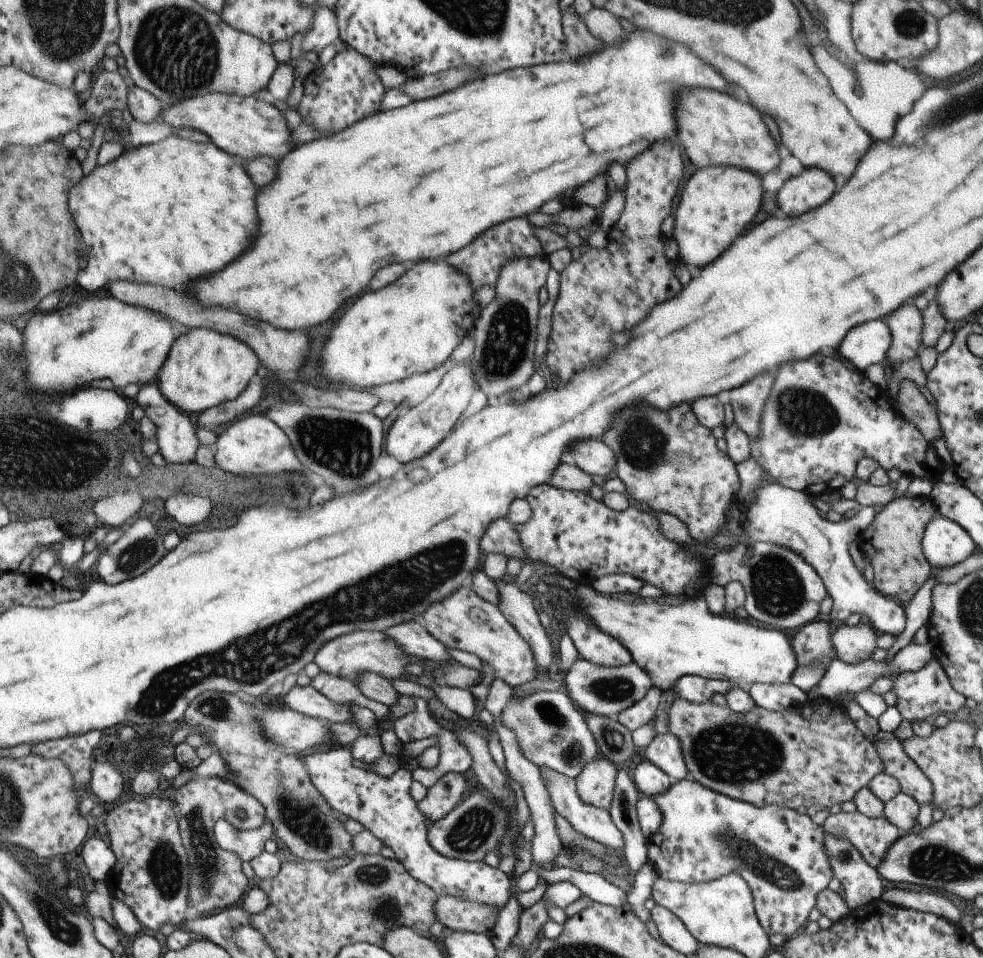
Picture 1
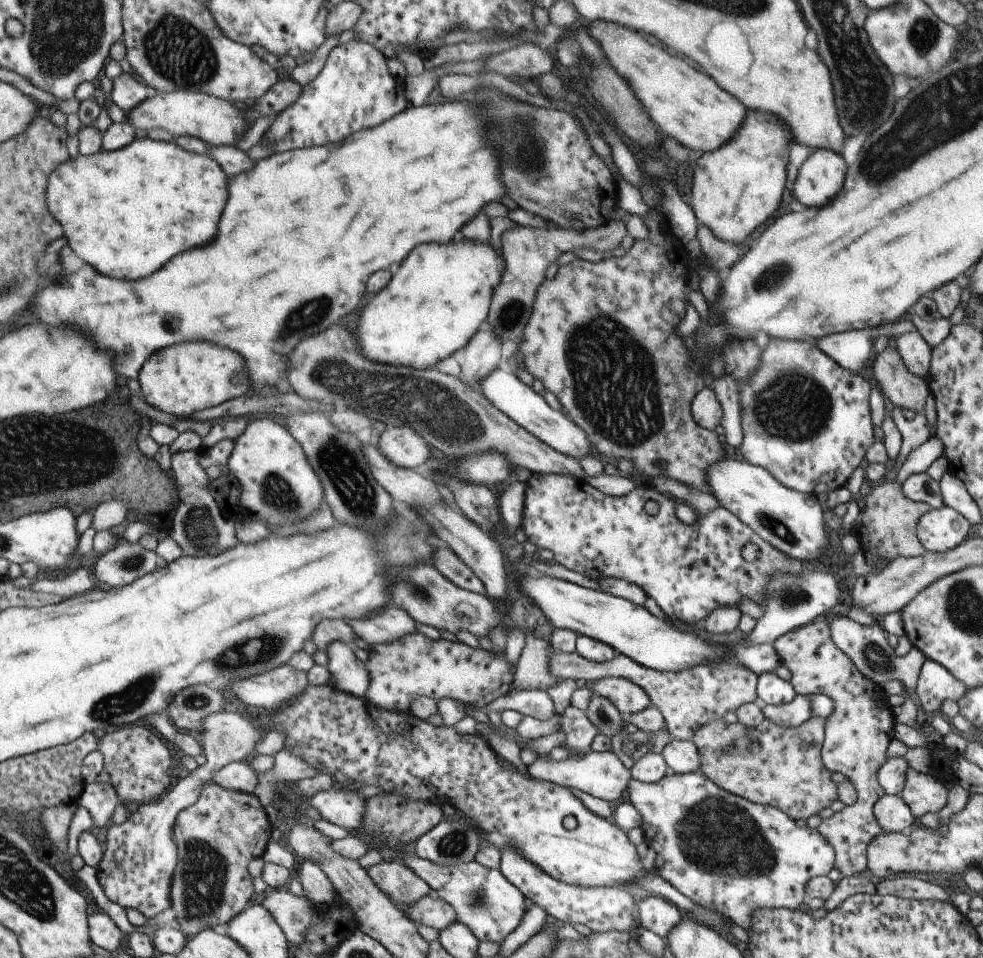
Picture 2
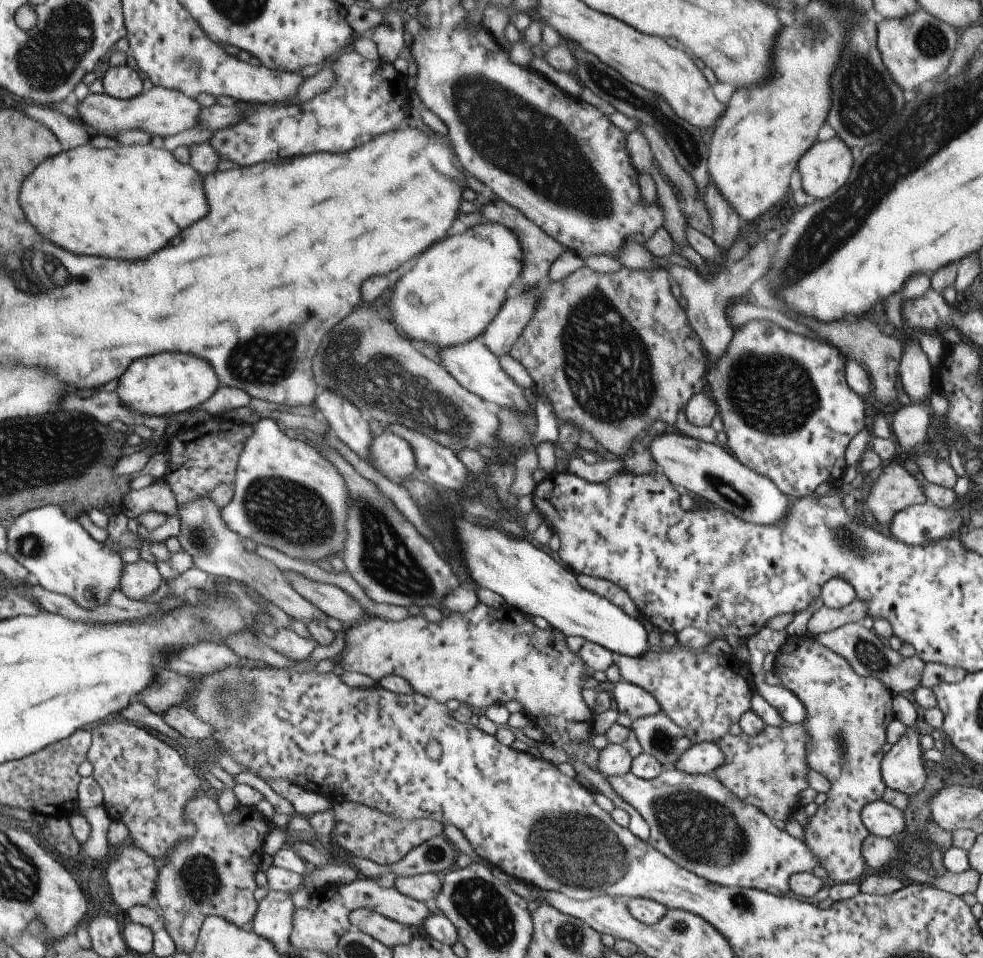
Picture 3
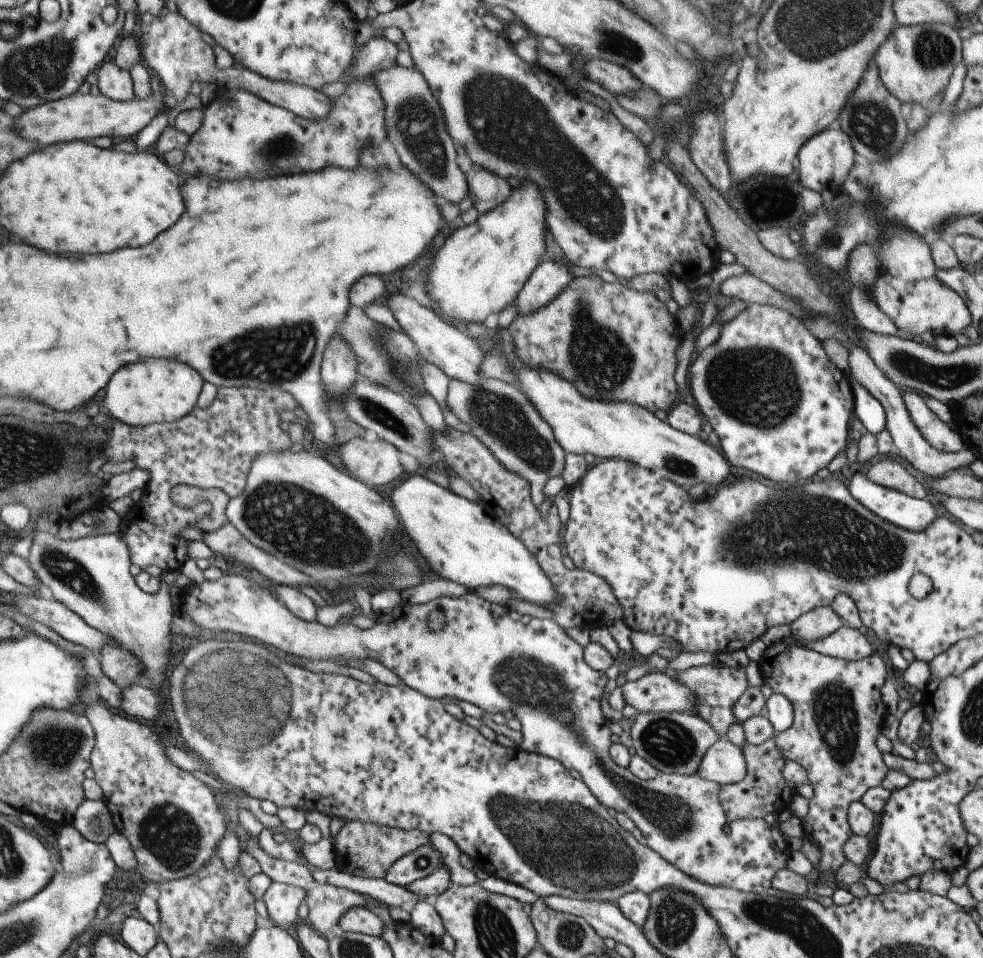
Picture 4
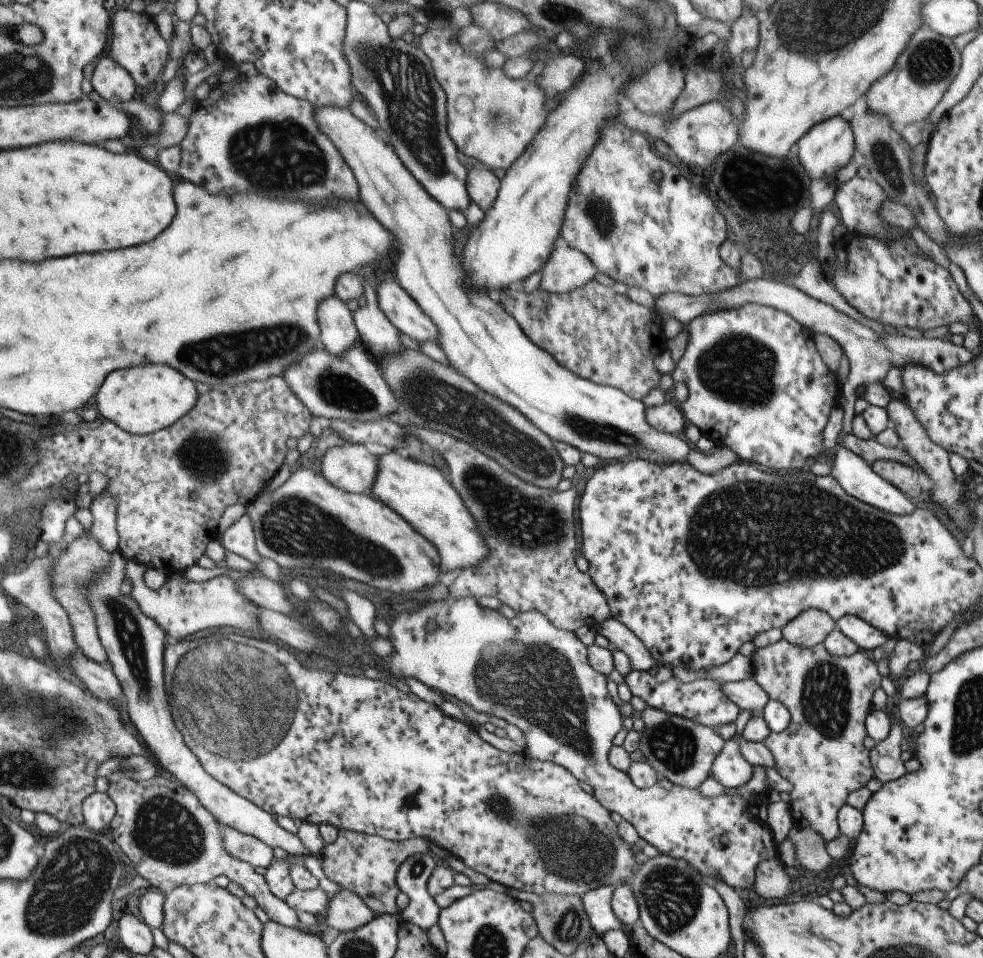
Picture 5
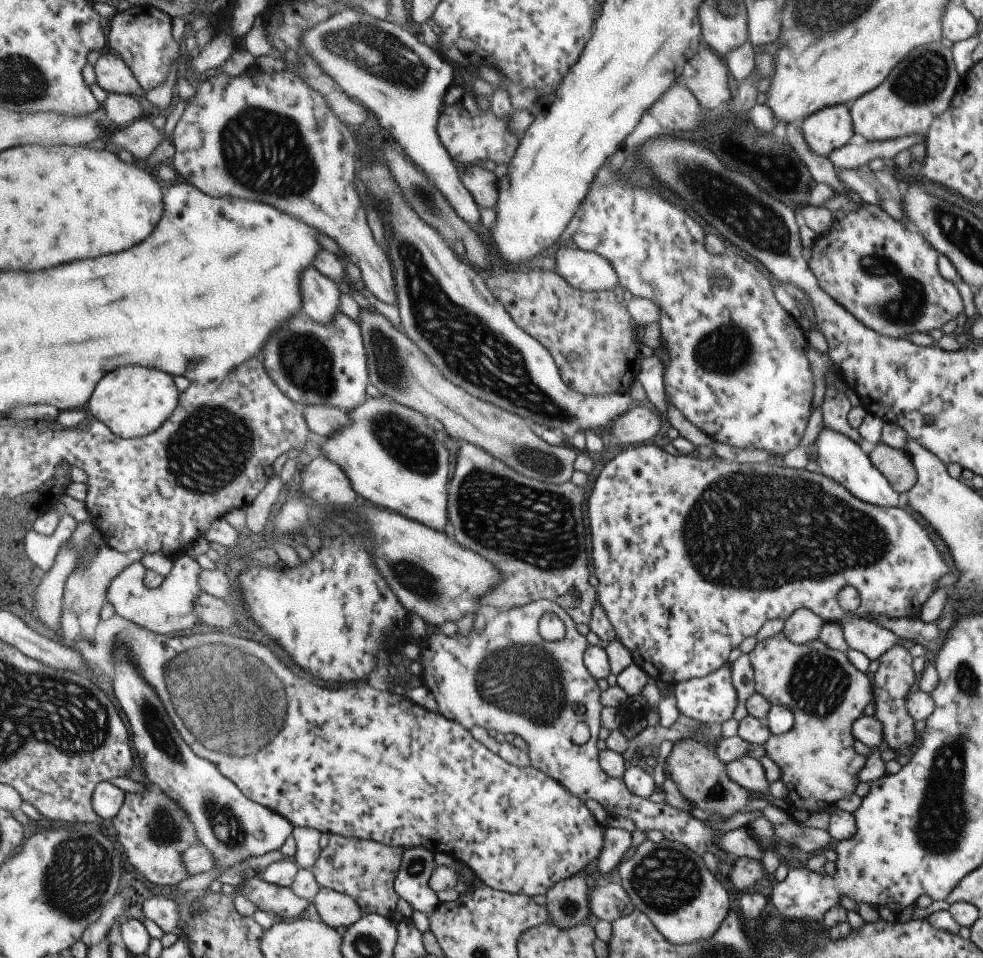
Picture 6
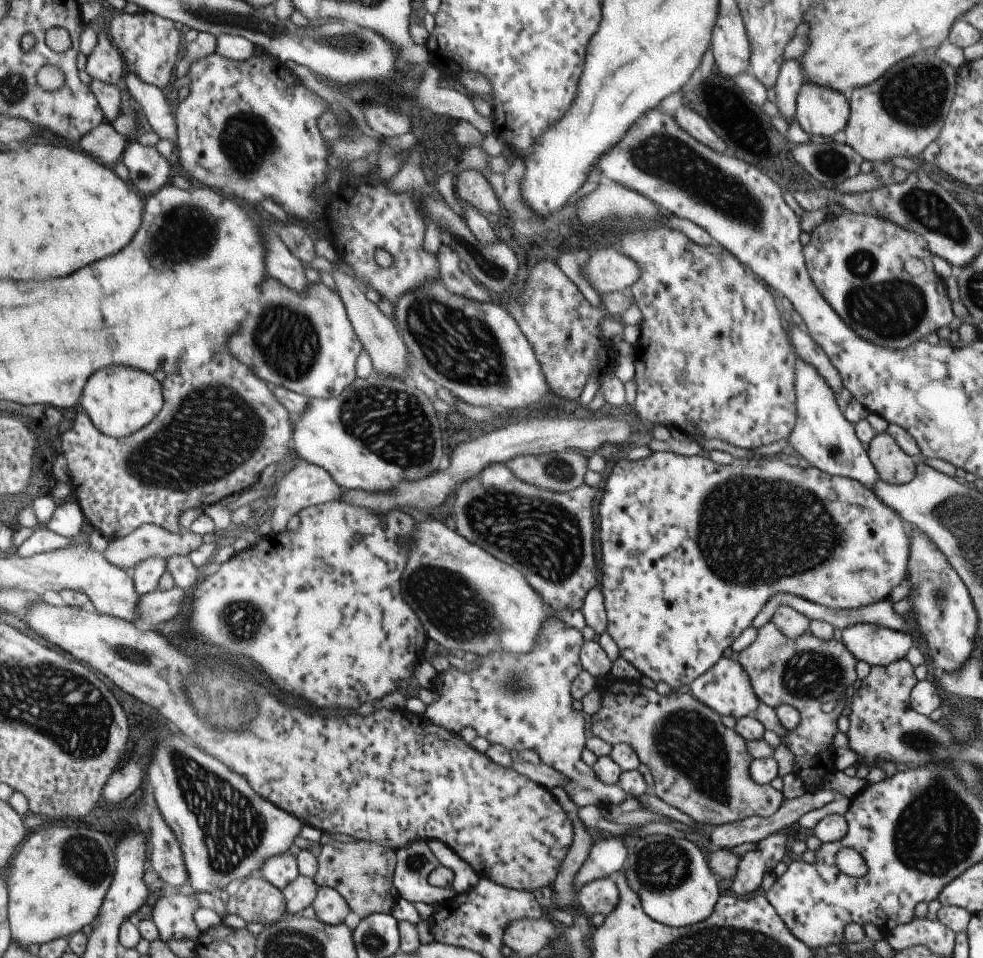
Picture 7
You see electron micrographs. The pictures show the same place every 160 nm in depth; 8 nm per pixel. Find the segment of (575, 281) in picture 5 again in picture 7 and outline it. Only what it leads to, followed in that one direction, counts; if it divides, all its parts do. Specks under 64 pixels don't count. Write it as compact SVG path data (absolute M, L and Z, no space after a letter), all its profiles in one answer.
M613 247L595 249L589 254L584 275L599 293L624 292L639 278L639 265L629 255Z

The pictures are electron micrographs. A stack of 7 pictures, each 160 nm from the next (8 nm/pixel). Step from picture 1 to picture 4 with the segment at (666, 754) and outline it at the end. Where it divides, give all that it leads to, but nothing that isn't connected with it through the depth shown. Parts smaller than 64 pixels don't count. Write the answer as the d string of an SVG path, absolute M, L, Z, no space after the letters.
M724 737L717 739L702 756L696 775L708 781L715 781L718 785L728 785L743 780L746 775L746 762L742 755L742 746L730 743Z

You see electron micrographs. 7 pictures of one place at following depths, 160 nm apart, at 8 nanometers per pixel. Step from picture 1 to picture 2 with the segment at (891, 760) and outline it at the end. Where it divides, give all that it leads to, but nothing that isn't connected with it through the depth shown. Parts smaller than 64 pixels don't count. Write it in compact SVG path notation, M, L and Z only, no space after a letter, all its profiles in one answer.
M911 768L906 769L906 779L899 796L915 818L941 811L946 804L947 789L931 774L917 773Z

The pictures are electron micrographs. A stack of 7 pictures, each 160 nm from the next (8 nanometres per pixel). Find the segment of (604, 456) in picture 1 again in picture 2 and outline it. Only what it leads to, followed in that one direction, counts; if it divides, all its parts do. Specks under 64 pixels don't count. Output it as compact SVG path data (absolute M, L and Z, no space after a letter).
M492 370L484 376L478 384L481 394L504 415L507 415L515 424L524 428L529 434L543 441L547 446L561 454L578 460L581 456L590 455L589 442L584 432L572 420L565 418L559 411L551 409L543 397L537 395L531 387L516 377L511 371Z

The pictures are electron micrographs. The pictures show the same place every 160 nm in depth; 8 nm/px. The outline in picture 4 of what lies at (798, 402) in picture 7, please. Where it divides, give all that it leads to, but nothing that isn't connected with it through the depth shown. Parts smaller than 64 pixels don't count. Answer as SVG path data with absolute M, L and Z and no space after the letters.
M855 471L848 478L846 487L849 495L859 504L862 504L869 512L905 530L919 532L935 518L933 506L927 500L916 499L904 492L875 484L858 471Z

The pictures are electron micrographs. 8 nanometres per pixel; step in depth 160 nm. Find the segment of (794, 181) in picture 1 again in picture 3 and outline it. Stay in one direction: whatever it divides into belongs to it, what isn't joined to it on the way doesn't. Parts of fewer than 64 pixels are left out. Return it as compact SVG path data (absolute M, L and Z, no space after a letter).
M837 135L816 141L797 161L799 186L817 200L827 198L845 184L852 162L850 149Z

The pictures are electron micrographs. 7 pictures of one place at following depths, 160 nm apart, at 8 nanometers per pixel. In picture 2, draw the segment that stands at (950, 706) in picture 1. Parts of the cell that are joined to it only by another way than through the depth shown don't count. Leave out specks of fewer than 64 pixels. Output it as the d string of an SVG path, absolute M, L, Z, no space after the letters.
M925 659L920 666L916 687L915 700L925 712L939 710L942 700L956 701L966 690L966 686L940 664Z

